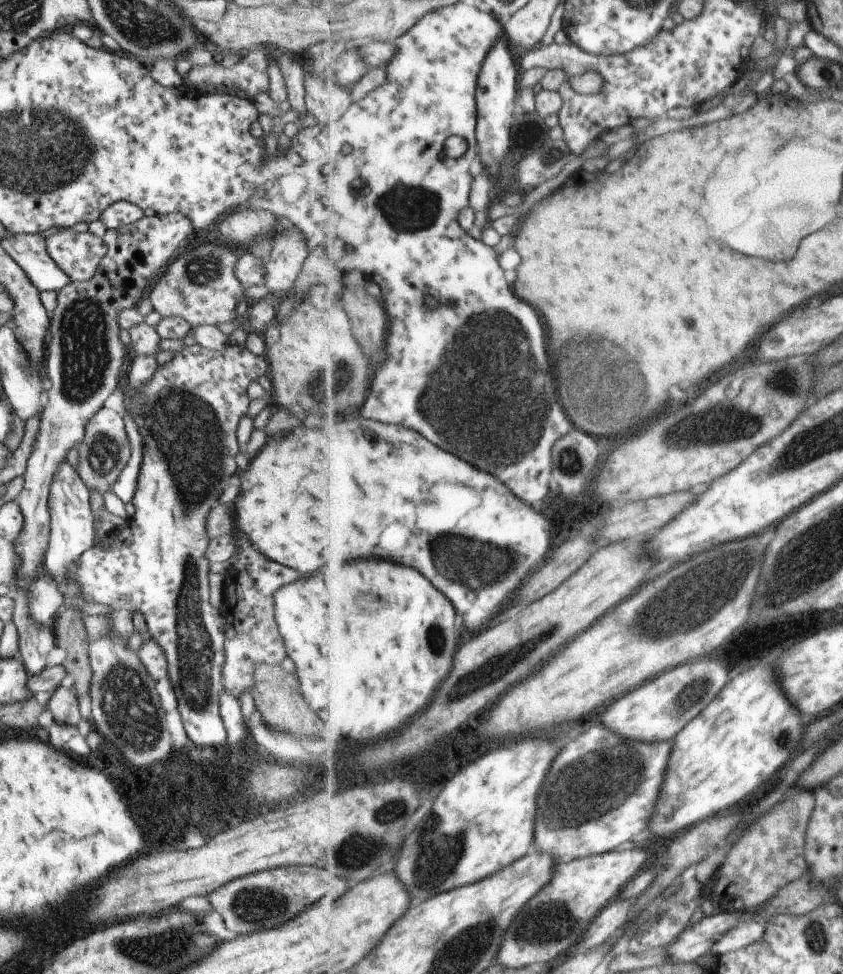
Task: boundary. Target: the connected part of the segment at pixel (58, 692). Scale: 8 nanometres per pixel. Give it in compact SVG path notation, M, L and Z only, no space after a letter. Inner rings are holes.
M67 681L57 685L46 704L53 722L77 726L81 722L81 714L77 707L78 696Z

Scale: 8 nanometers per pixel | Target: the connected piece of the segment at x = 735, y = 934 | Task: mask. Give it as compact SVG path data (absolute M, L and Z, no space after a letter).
M739 921L712 946L714 956L736 951L763 938L766 926L761 921Z

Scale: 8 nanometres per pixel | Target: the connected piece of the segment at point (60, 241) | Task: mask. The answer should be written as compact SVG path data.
M71 227L58 229L44 238L48 257L70 282L89 280L105 251L101 237L89 233L76 233Z

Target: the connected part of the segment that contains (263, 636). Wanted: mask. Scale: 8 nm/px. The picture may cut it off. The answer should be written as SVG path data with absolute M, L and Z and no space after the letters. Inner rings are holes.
M251 545L245 550L238 550L237 556L237 561L226 574L226 601L220 608L226 622L224 659L220 673L223 688L238 698L241 692L250 690L252 672L257 663L278 664L286 656L282 636L274 621L272 594L280 586L302 576L292 568L265 558Z

